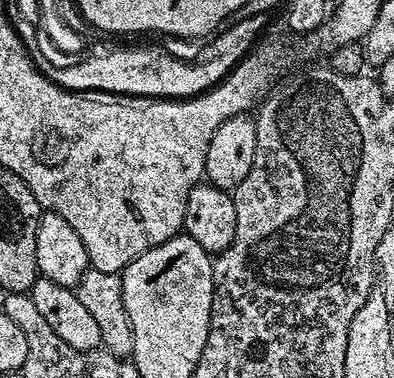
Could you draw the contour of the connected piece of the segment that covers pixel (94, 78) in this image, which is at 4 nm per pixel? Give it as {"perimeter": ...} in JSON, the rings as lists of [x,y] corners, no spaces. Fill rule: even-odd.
{"perimeter":[[[54,48],[36,51],[36,59],[39,68],[43,71],[51,82],[55,82],[61,88],[66,90],[104,90],[110,94],[125,94],[137,98],[149,98],[152,100],[182,100],[210,90],[216,82],[222,82],[232,70],[240,63],[240,58],[231,50],[231,54],[222,54],[222,56],[213,56],[212,58],[203,58],[199,62],[183,63],[179,58],[170,58],[166,49],[159,48],[156,54],[110,54],[109,56],[97,56],[90,58],[80,57],[72,66],[67,66],[64,70],[59,70],[59,60],[61,54]]]}

